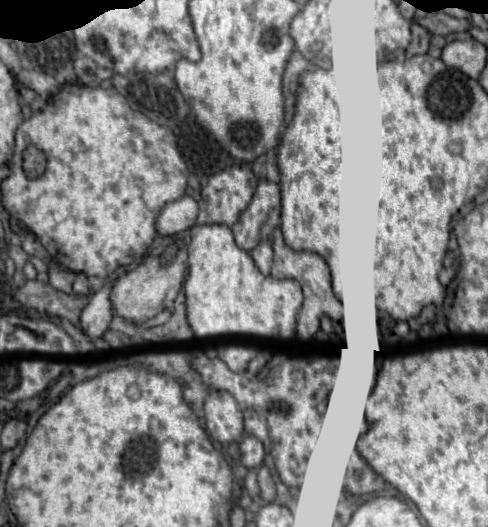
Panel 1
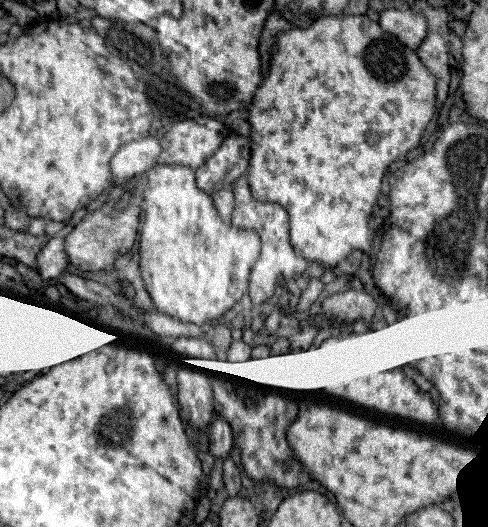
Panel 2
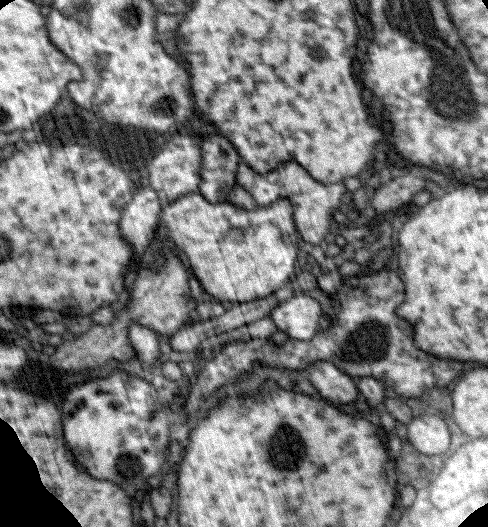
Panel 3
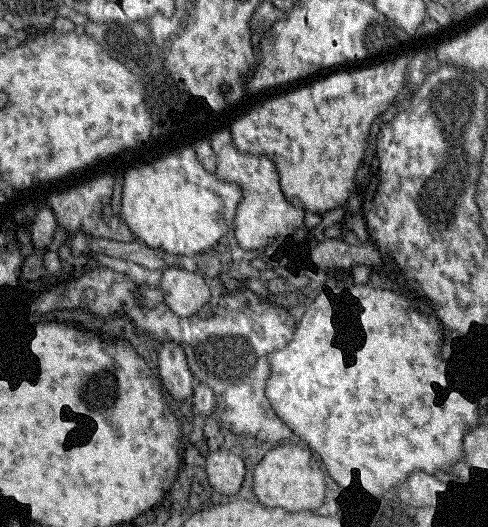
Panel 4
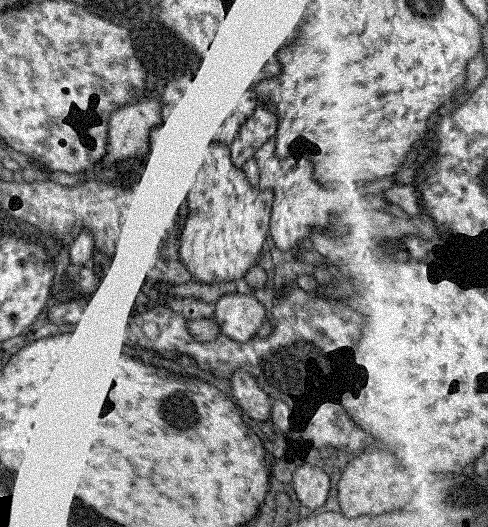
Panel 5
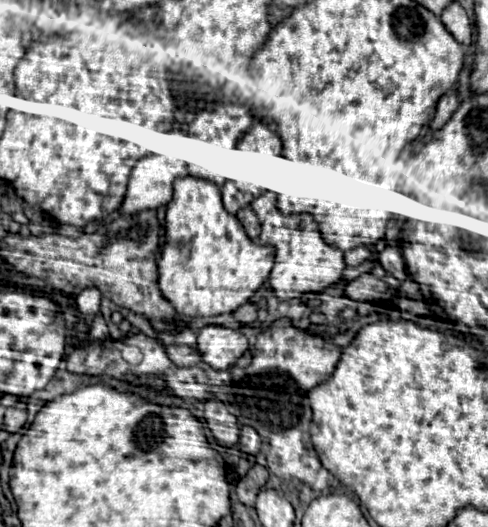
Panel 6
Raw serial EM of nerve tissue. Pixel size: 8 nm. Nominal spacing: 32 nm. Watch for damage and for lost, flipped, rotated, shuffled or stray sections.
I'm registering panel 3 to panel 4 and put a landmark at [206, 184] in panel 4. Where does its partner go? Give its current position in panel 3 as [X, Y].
[257, 221]

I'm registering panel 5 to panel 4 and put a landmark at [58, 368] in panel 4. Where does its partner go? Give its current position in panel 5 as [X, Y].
[131, 392]

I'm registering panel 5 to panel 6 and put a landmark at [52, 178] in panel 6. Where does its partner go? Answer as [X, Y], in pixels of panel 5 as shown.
[33, 128]

